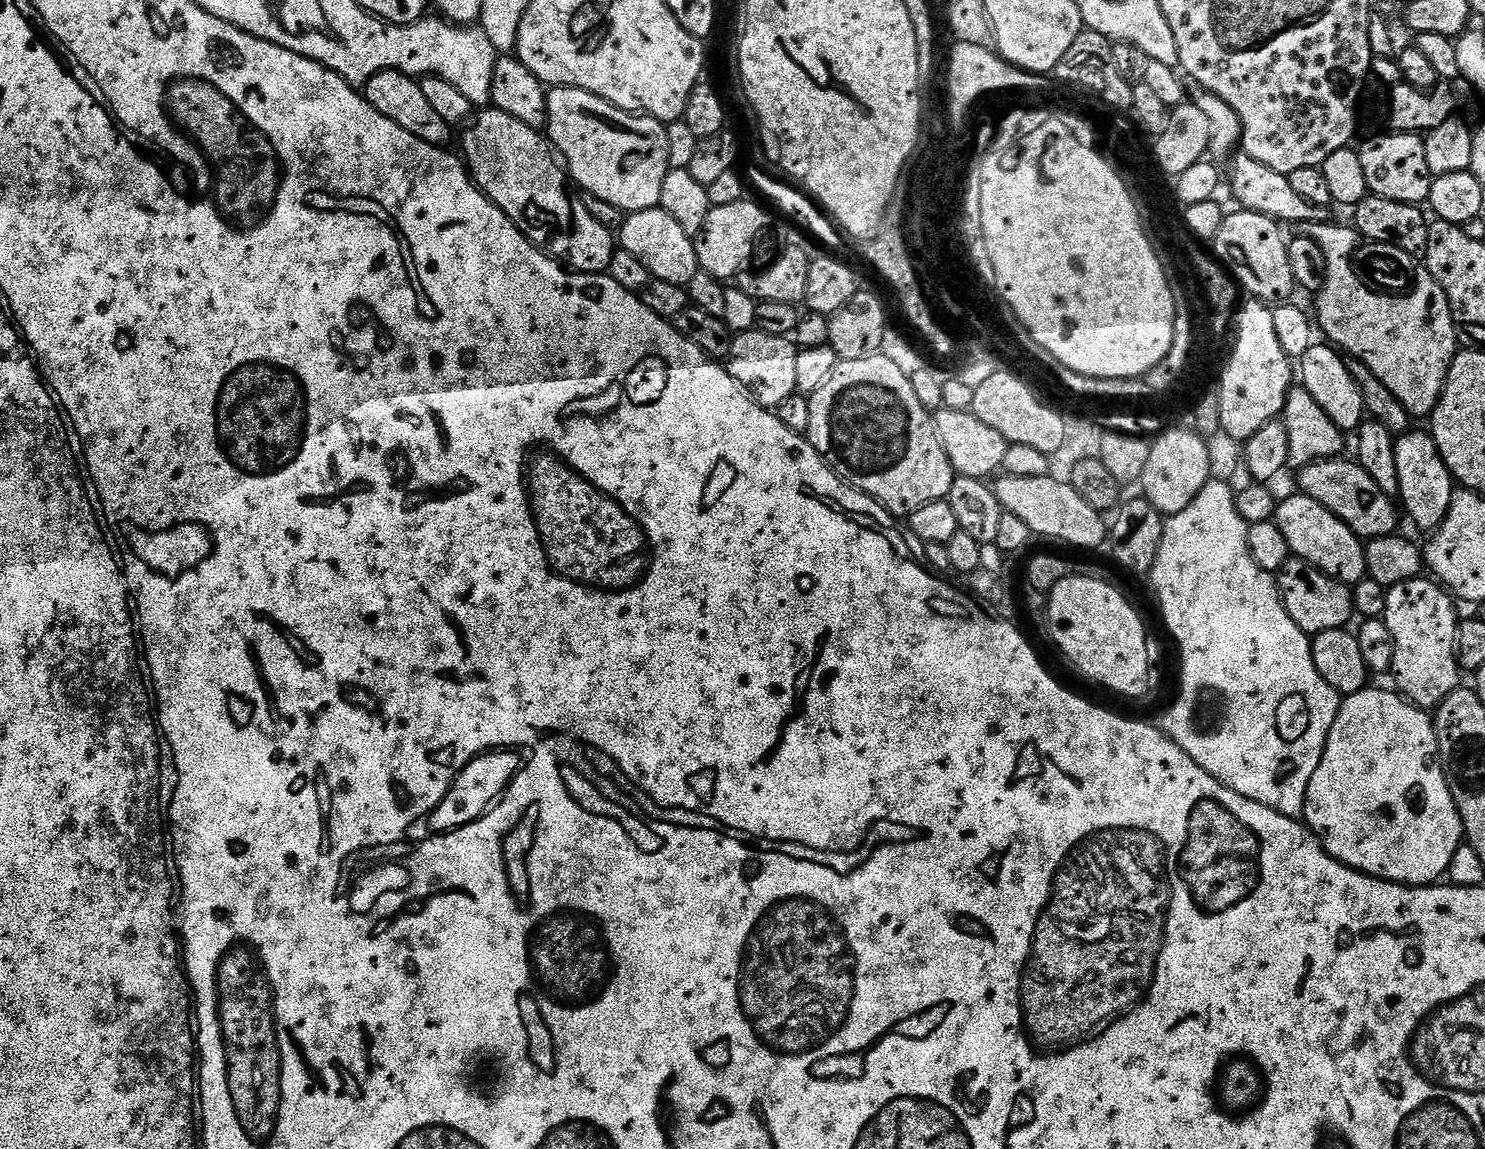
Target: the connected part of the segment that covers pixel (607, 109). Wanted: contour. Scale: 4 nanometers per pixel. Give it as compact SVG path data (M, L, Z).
M556 86L548 94L546 135L553 149L562 157L567 175L574 181L575 187L577 184L585 188L589 197L610 202L610 206L618 206L625 214L650 210L660 203L662 182L666 182L666 174L673 163L672 144L664 128L667 127L654 116L624 112L581 88Z

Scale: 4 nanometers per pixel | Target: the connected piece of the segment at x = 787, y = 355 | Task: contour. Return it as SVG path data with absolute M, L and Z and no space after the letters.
M759 330L742 332L733 335L732 345L730 346L730 354L728 355L726 361L728 375L735 378L736 383L741 384L745 393L747 393L751 399L758 401L761 408L775 410L780 407L782 402L786 402L786 398L797 395L797 351L797 345L787 336L775 336L774 334L766 334L765 332L761 332Z

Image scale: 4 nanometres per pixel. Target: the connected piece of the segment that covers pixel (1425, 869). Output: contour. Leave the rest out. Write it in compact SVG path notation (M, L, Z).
M1369 686L1362 689L1361 692L1355 692L1352 696L1343 697L1338 714L1334 718L1334 726L1330 730L1328 735L1328 741L1324 747L1324 753L1322 754L1322 762L1318 766L1318 770L1314 770L1314 778L1310 778L1310 786L1308 787L1308 793L1306 794L1306 802L1304 803L1304 815L1303 819L1306 821L1307 827L1311 828L1317 836L1320 837L1321 844L1324 845L1325 850L1330 853L1336 860L1341 860L1348 868L1357 868L1360 872L1365 872L1367 876L1376 876L1379 880L1391 880L1393 884L1406 884L1409 886L1431 886L1441 879L1447 873L1450 866L1450 858L1454 858L1454 850L1458 850L1458 846L1465 839L1464 823L1460 817L1460 811L1456 809L1456 803L1452 797L1452 791L1448 785L1448 778L1444 774L1441 761L1438 759L1438 745L1436 742L1436 725L1433 717L1429 715L1423 708L1416 707L1415 704L1409 702L1399 691L1391 690L1387 692L1384 688L1375 688L1375 686Z

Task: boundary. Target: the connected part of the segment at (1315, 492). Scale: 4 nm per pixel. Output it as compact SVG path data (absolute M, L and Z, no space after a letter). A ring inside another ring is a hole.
M1333 458L1331 460L1317 460L1315 464L1307 464L1299 469L1299 491L1305 496L1314 498L1322 506L1326 506L1339 520L1346 522L1350 530L1361 538L1373 536L1390 536L1397 531L1401 513L1393 497L1387 496L1378 486L1378 482L1362 470L1362 466L1355 459Z

